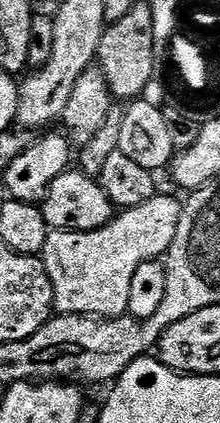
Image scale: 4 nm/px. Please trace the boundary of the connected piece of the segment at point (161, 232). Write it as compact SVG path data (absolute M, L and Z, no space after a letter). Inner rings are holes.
M156 194L149 202L141 202L141 206L120 211L114 220L97 230L48 231L41 259L53 282L56 309L68 316L114 318L124 315L137 268L170 253L182 214L180 201Z

